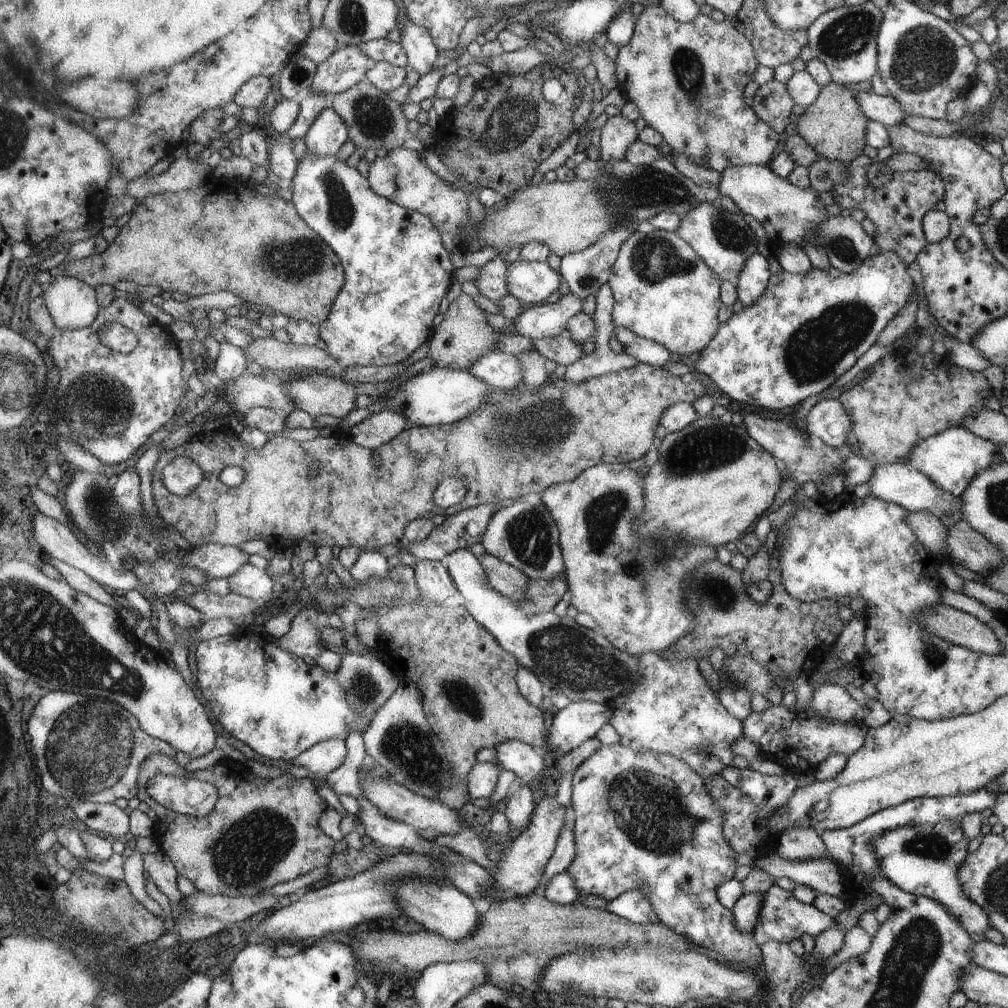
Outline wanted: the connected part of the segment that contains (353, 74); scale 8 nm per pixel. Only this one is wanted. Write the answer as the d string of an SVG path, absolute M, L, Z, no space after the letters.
M359 47L336 49L320 64L312 86L305 92L316 94L338 94L362 81L376 62L366 56Z

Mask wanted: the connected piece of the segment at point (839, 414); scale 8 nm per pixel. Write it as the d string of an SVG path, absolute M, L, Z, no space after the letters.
M821 399L806 415L808 436L818 436L826 446L838 448L846 443L852 430L852 419L839 399Z

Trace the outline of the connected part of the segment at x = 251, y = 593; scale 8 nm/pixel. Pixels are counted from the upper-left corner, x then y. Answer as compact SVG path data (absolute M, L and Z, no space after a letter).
M251 563L240 566L238 572L234 572L226 579L230 592L265 603L274 600L274 584L271 576L264 569L256 568Z

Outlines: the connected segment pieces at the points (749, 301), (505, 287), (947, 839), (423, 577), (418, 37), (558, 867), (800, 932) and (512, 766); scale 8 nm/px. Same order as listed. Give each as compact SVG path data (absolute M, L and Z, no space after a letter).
M760 253L750 256L744 270L740 272L736 284L739 305L752 306L752 304L756 304L768 288L770 276L768 258Z
M496 255L486 264L478 267L478 275L474 285L482 296L498 302L500 298L509 295L509 281L506 280L508 264Z
M943 820L938 824L916 824L880 832L880 836L874 838L872 848L881 873L894 886L942 904L962 924L962 928L972 936L975 943L985 939L984 934L990 929L988 914L964 894L958 880L958 868L964 864L970 848L970 840L964 836L960 823Z
M420 559L414 569L423 602L441 605L449 595L456 594L456 585L441 561Z
M403 10L398 12L398 24L394 29L399 31L402 48L408 53L407 67L414 68L420 76L428 74L434 68L439 54L429 32L416 26Z
M564 822L564 828L560 830L560 836L558 836L558 842L556 842L552 858L548 860L544 867L544 876L542 876L542 880L540 880L539 888L543 890L546 882L548 882L550 878L554 878L554 875L566 871L567 866L572 862L575 854L574 832L570 828L565 827Z
M772 885L762 898L762 906L760 906L760 914L754 927L753 937L759 945L766 944L770 940L790 944L792 940L800 939L804 934L811 936L820 936L822 932L828 928L834 928L836 921L833 917L814 904L804 904L794 896L793 891L786 891L778 885Z
M504 740L494 746L498 764L502 770L510 770L520 778L534 780L540 772L555 764L555 758L547 748L533 747L529 744Z

